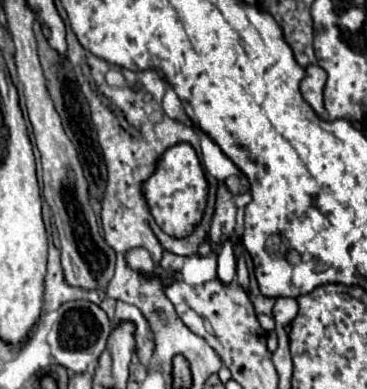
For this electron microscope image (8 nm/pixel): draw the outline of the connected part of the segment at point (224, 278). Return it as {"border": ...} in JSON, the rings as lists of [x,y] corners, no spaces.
{"border":[[[231,240],[223,242],[221,252],[217,254],[217,274],[223,284],[229,284],[235,280],[235,244]]]}

